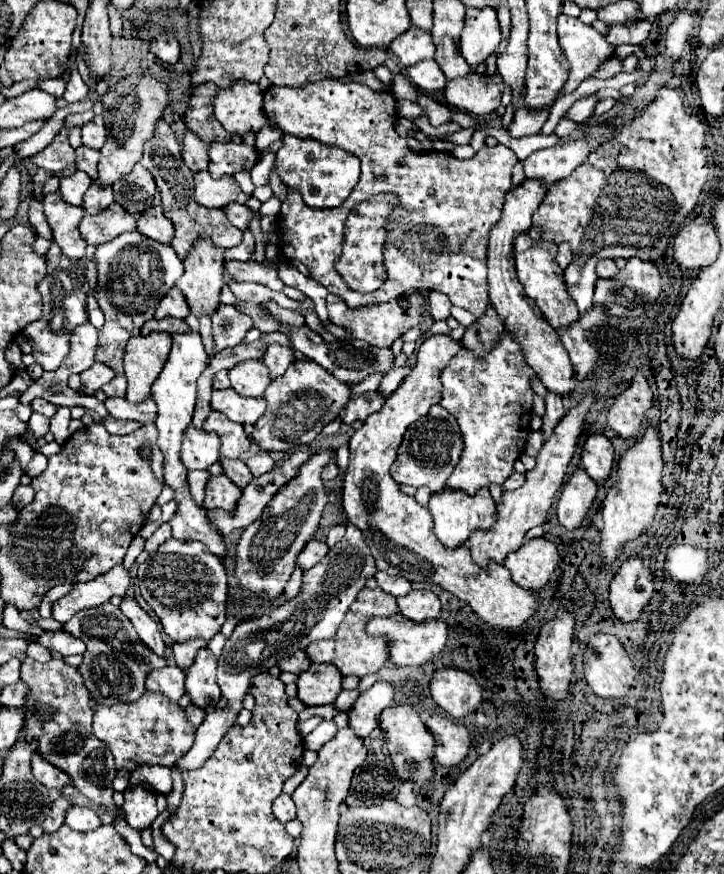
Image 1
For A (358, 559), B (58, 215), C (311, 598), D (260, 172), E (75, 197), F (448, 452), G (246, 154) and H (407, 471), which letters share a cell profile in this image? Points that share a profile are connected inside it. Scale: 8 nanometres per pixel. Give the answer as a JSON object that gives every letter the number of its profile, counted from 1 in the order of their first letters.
{"A":1,"B":2,"C":1,"D":3,"E":4,"F":5,"G":6,"H":5}

